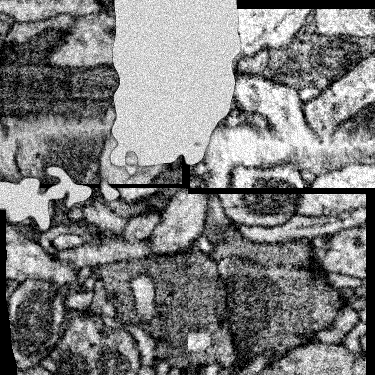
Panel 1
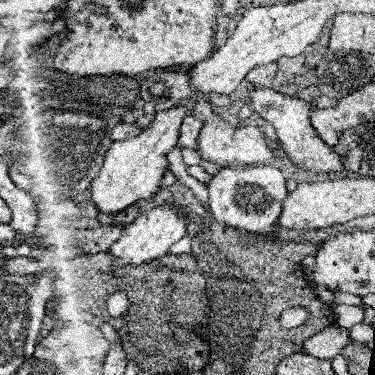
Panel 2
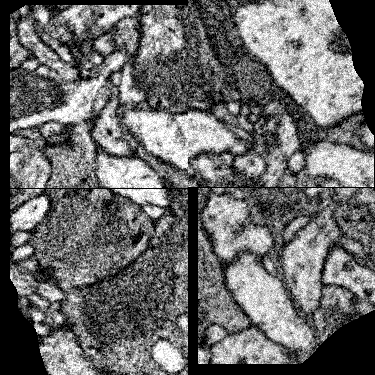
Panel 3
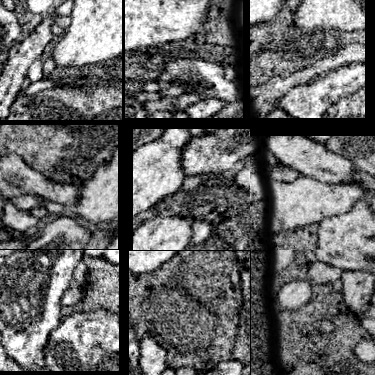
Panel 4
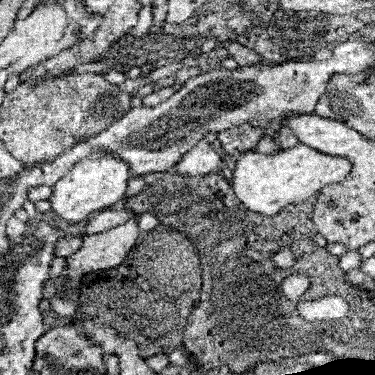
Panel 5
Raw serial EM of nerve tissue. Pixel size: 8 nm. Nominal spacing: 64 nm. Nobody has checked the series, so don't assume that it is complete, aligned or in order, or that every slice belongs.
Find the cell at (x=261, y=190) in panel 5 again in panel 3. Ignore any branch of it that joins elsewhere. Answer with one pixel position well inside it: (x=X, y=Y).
(x=265, y=302)

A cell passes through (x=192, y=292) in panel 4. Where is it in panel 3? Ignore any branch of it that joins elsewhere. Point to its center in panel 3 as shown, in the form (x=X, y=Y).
(x=70, y=248)

